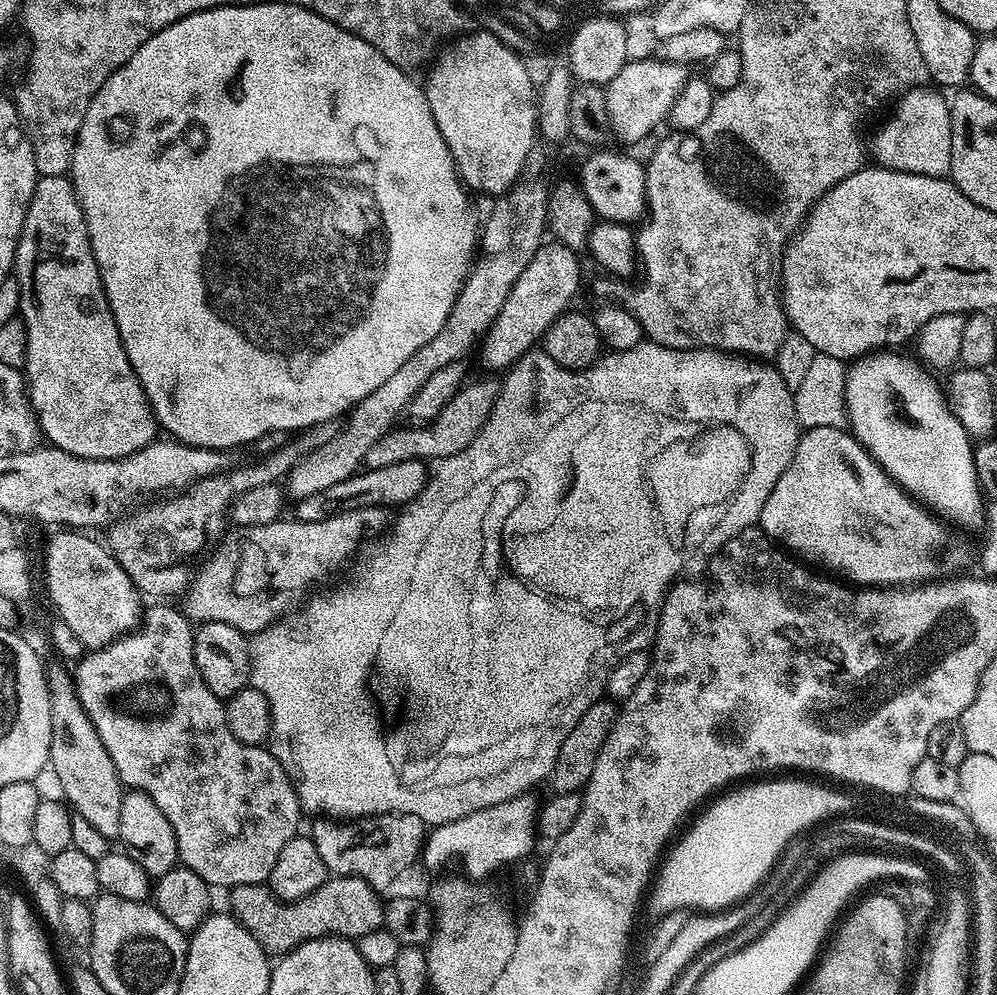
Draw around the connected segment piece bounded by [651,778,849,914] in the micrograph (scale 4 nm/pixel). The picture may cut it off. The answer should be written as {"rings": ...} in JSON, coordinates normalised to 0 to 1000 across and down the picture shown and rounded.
{"rings":[[[766,782],[760,788],[754,787],[758,786],[747,787],[742,790],[747,792],[742,792],[739,796],[731,795],[726,798],[731,800],[726,800],[723,804],[715,803],[701,817],[702,825],[682,845],[677,845],[678,853],[669,857],[670,865],[668,860],[660,872],[660,890],[653,907],[653,913],[658,917],[664,919],[666,914],[672,916],[681,912],[691,915],[729,915],[741,909],[762,891],[766,881],[778,869],[778,864],[787,859],[786,851],[794,843],[797,845],[806,838],[801,836],[806,836],[809,832],[817,833],[823,826],[852,815],[850,802],[845,797],[829,792],[829,787],[826,786],[811,783],[807,788],[772,788]]]}

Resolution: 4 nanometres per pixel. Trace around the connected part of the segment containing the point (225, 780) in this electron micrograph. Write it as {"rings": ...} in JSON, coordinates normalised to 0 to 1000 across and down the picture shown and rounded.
{"rings":[[[156,607],[152,612],[145,614],[142,619],[142,626],[127,639],[113,643],[105,651],[97,651],[89,654],[79,664],[80,667],[74,672],[74,682],[77,699],[85,712],[93,729],[97,732],[98,740],[105,748],[106,754],[113,763],[120,785],[129,793],[145,796],[148,801],[166,818],[171,830],[177,839],[177,858],[180,867],[186,872],[195,874],[210,890],[218,893],[230,894],[237,890],[244,890],[247,887],[264,888],[268,885],[271,874],[275,874],[275,866],[279,866],[279,858],[283,858],[283,850],[291,846],[302,835],[301,820],[303,813],[301,804],[293,790],[293,784],[287,778],[277,761],[273,759],[268,751],[259,748],[244,748],[231,738],[231,730],[227,726],[225,717],[226,705],[215,698],[211,689],[203,685],[203,677],[199,677],[199,669],[195,665],[195,641],[193,636],[194,628],[180,610],[172,611],[169,607]]]}

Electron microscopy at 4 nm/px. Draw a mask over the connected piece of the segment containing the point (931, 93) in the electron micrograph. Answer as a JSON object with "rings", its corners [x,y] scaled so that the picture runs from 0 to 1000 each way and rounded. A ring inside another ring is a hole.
{"rings":[[[916,86],[898,102],[895,118],[880,131],[875,141],[875,157],[879,160],[876,162],[882,168],[926,177],[952,176],[955,146],[952,102],[942,94],[935,86]]]}

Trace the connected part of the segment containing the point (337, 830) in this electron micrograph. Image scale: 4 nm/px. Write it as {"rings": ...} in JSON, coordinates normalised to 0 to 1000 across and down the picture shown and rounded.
{"rings":[[[410,816],[366,820],[341,827],[333,822],[314,824],[317,825],[311,839],[315,850],[319,850],[319,862],[323,862],[330,877],[333,880],[358,880],[378,894],[391,891],[416,864],[420,865],[427,847],[425,824]]]}

